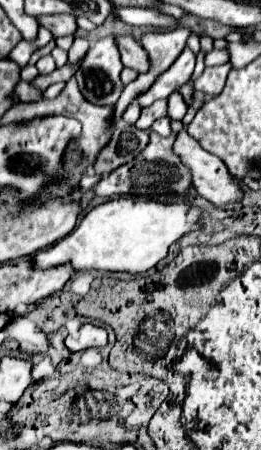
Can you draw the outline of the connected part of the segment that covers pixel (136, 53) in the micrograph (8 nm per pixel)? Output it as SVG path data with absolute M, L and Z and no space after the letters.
M117 36L115 44L119 48L123 66L135 68L137 72L145 72L147 70L147 66L149 66L147 54L145 54L143 46L135 38L131 38L131 36Z

